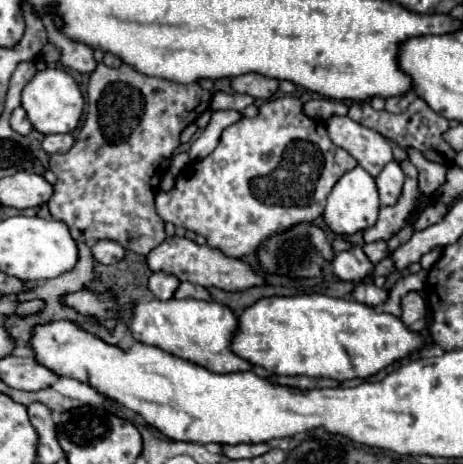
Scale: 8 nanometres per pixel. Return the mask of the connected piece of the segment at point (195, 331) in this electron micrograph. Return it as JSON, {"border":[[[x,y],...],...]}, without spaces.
{"border":[[[152,299],[142,301],[132,307],[130,333],[136,341],[144,345],[158,347],[174,357],[192,361],[212,373],[236,373],[248,371],[252,365],[236,357],[230,349],[230,341],[236,333],[236,315],[218,301],[198,301],[198,299]]]}

